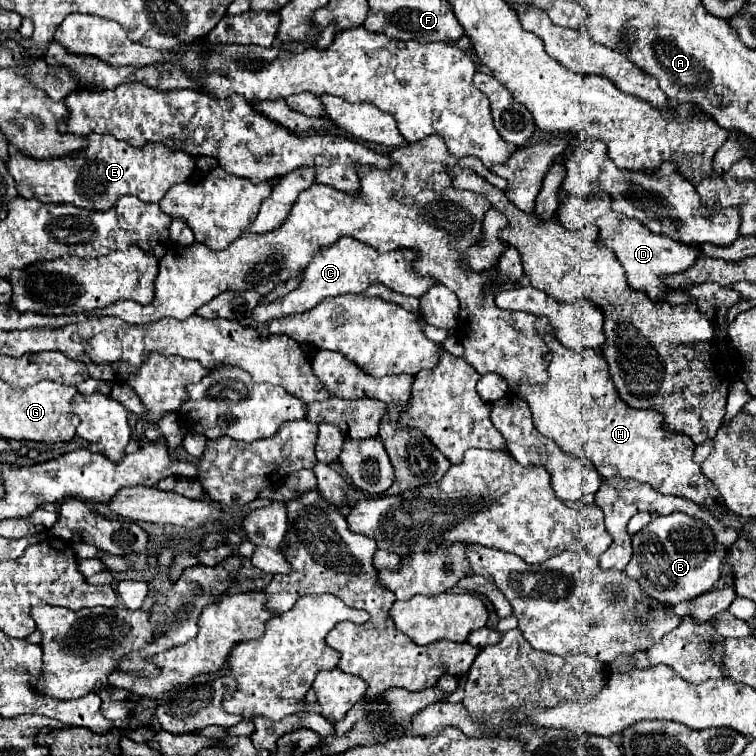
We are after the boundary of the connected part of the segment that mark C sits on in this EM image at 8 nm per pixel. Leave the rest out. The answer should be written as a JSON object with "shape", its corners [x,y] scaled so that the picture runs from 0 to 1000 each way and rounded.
{"shape":[[[452,315],[413,341],[413,347],[399,360],[399,373],[392,384],[381,386],[378,392],[373,392],[362,399],[341,402],[333,413],[328,431],[333,431],[339,439],[344,439],[344,447],[354,447],[357,444],[357,439],[354,439],[354,423],[357,421],[378,421],[378,418],[392,415],[392,413],[413,410],[429,394],[442,394],[442,392],[452,392],[452,389],[476,389],[479,384],[484,384],[484,378],[495,376],[495,373],[505,373],[524,386],[556,394],[577,373],[571,368],[556,365],[545,357],[545,347],[552,339],[553,333],[549,331],[532,329],[519,331],[519,333],[500,333],[497,328],[479,323],[468,315]]]}

